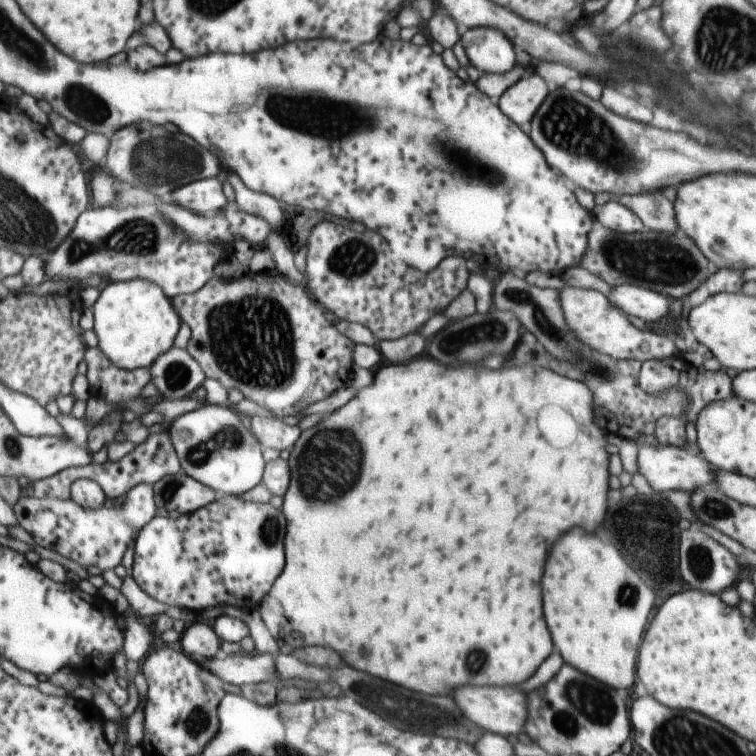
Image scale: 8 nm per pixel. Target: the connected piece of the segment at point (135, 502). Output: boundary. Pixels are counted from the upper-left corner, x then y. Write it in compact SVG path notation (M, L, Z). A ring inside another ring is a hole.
M143 483L130 490L123 506L106 504L99 510L83 508L72 498L37 498L22 496L14 505L19 524L36 544L70 558L89 571L102 572L123 564L129 546L141 530L157 516L158 506L154 485Z

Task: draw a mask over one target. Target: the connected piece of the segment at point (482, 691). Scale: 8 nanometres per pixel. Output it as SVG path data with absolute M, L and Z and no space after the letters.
M469 686L469 688L459 688L453 694L455 704L461 708L461 712L475 722L477 726L481 724L481 729L489 730L490 733L519 734L523 732L523 724L527 718L527 698L521 690L509 688L509 686Z

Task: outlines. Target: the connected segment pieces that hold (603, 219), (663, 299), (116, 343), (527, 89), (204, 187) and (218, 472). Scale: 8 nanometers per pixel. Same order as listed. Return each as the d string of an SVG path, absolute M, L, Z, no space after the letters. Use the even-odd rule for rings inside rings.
M611 199L594 206L597 224L615 233L641 233L645 230L639 217L617 200Z
M621 284L608 292L609 298L626 316L642 319L652 324L667 314L667 296L637 285Z
M149 280L110 281L92 306L98 347L125 370L151 368L175 345L183 320L174 299Z
M535 73L520 78L497 99L499 110L517 126L530 122L549 92L545 81Z
M216 177L201 179L178 188L169 198L194 213L207 216L215 215L229 203L223 192L223 183Z
M203 403L198 409L185 413L171 422L168 433L180 456L183 471L213 490L220 490L227 495L238 495L259 484L263 472L263 458L261 458L259 441L241 424L241 420L231 409L232 406L228 404Z

